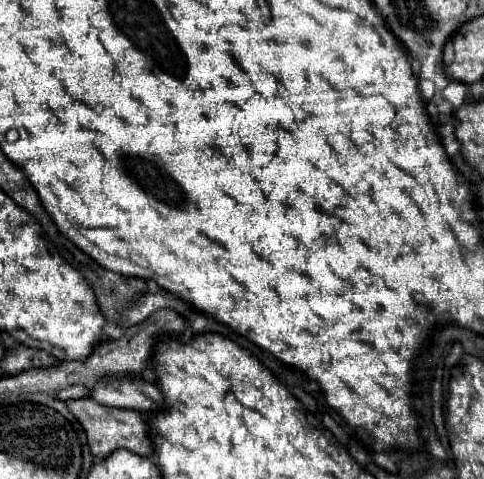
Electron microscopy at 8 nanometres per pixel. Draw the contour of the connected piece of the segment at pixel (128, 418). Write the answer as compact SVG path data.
M79 398L79 400L67 400L65 402L69 412L79 420L79 424L83 426L85 434L87 434L87 444L89 450L95 458L103 458L109 456L113 450L117 448L127 448L133 454L139 456L149 456L151 454L151 442L147 436L147 424L143 414L139 414L137 410L127 410L127 408L107 408L103 404L97 404L91 398Z

